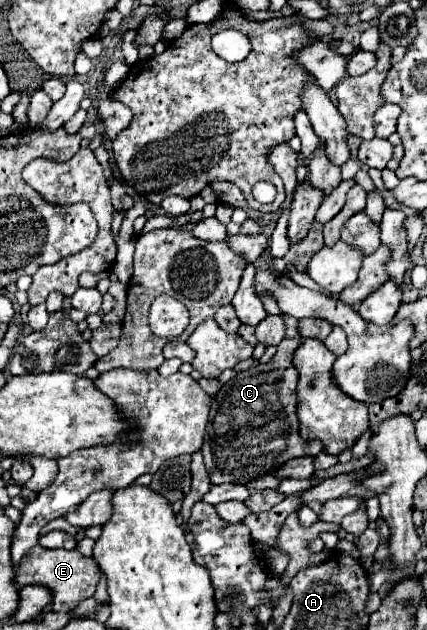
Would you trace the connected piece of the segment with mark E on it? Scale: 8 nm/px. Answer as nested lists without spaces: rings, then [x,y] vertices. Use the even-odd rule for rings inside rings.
[[[42,545],[32,547],[22,561],[18,563],[16,571],[18,585],[44,585],[52,591],[52,605],[58,613],[72,613],[76,605],[94,595],[96,585],[100,581],[100,569],[92,557],[84,557],[78,549],[44,549]]]

